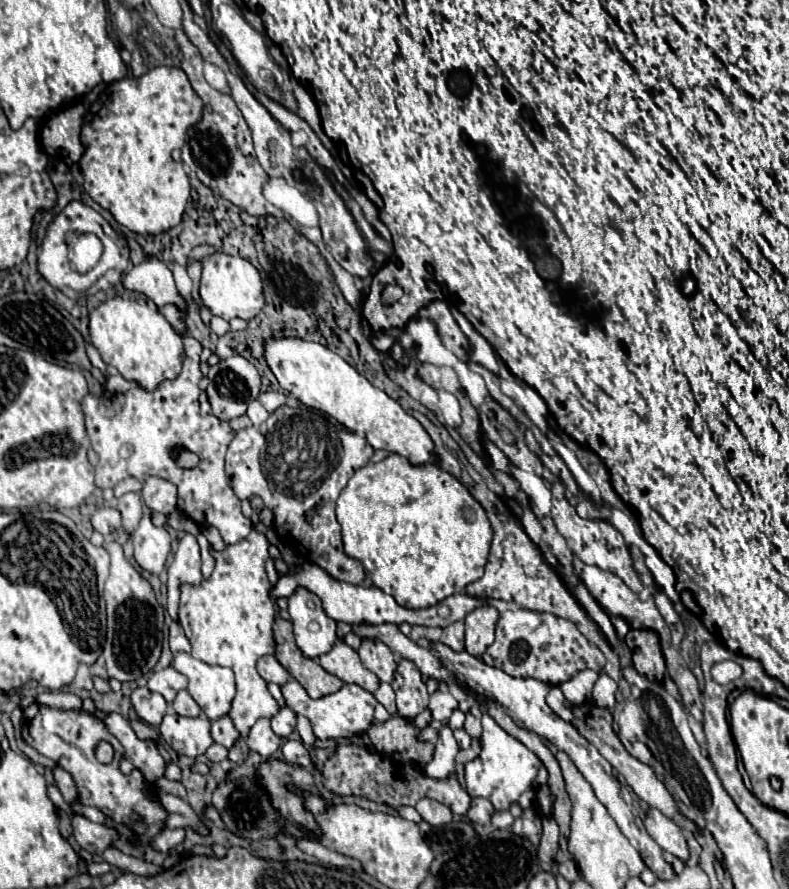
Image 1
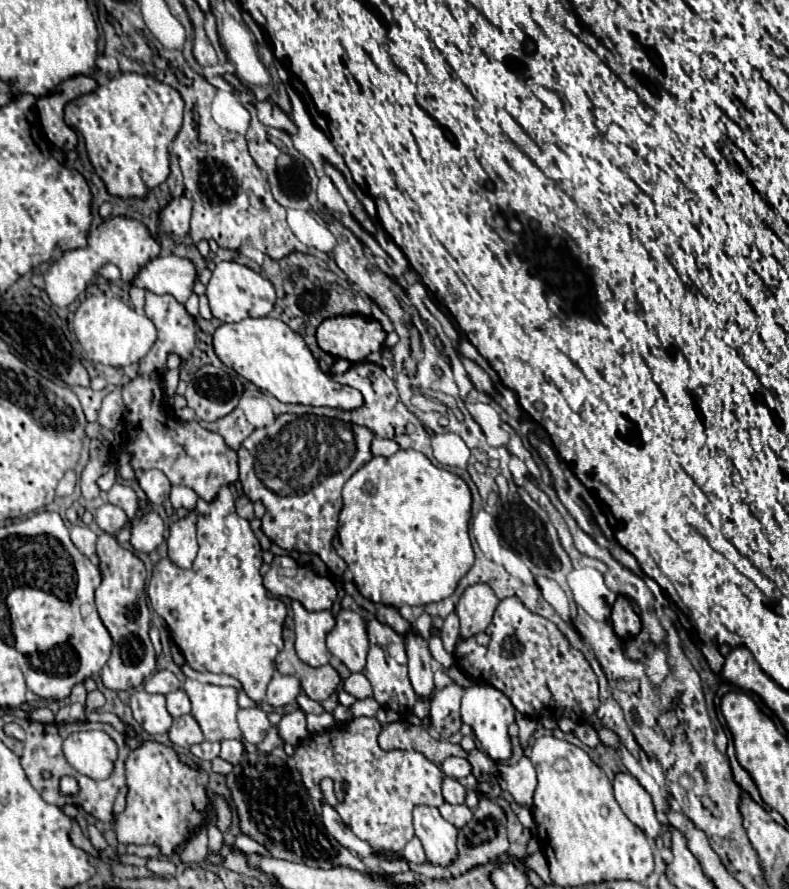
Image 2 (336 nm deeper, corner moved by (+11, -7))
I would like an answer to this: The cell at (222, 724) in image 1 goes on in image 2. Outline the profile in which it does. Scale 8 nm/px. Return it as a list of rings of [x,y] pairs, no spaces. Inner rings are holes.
[[[222,740],[220,742],[222,750],[220,750],[220,758],[230,762],[230,764],[238,764],[242,760],[242,752],[244,752],[244,746],[240,740]]]

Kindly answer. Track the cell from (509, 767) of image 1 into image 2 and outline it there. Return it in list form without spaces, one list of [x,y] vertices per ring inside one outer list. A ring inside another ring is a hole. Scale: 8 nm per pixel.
[[[474,684],[464,690],[462,696],[462,722],[472,726],[476,738],[482,744],[482,750],[494,762],[506,762],[512,758],[512,742],[508,736],[508,726],[514,722],[514,706],[512,702],[490,684]]]

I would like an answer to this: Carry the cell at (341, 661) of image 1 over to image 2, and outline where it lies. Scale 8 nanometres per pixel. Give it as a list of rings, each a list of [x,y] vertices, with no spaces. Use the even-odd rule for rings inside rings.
[[[292,602],[294,626],[296,626],[296,654],[308,666],[326,666],[330,652],[326,648],[326,636],[332,632],[336,620],[332,612],[308,612],[300,602]]]

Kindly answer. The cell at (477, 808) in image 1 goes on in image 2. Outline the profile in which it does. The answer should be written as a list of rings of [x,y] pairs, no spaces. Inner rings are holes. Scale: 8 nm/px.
[[[444,778],[442,794],[448,804],[464,804],[466,802],[466,788],[454,778]]]

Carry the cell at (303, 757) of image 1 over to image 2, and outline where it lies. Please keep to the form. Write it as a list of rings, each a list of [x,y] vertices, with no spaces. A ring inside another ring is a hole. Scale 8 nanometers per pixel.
[[[322,802],[320,804],[320,816],[322,816],[322,822],[326,826],[326,830],[340,842],[344,844],[350,852],[356,852],[358,856],[362,858],[368,858],[368,856],[374,856],[374,850],[364,844],[362,840],[356,840],[356,836],[352,836],[352,830],[340,820],[338,812],[328,804],[328,802]]]

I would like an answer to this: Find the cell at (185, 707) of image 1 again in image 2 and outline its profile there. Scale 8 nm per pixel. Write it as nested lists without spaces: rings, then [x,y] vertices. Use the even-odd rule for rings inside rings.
[[[182,688],[176,692],[170,692],[166,696],[166,708],[172,718],[180,718],[184,714],[190,714],[190,700],[188,700],[186,692]]]

